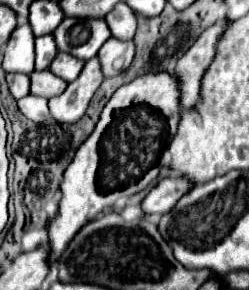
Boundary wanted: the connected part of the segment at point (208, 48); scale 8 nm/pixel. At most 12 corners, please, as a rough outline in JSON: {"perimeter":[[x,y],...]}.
{"perimeter":[[226,21],[202,31],[178,59],[180,103],[198,103],[200,79]]}

